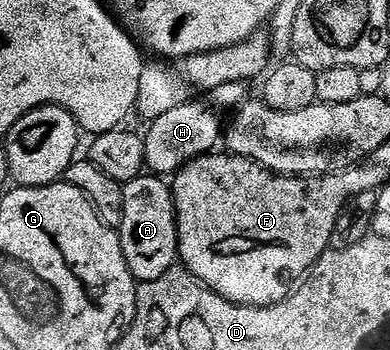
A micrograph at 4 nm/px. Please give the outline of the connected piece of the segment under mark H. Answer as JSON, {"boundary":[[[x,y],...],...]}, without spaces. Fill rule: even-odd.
{"boundary":[[[242,80],[226,82],[184,105],[175,106],[174,110],[169,110],[162,117],[151,121],[147,125],[148,132],[143,133],[147,171],[161,178],[168,178],[187,166],[190,161],[209,155],[219,140],[221,143],[226,117],[235,113],[236,109],[249,99],[247,87],[249,85]]]}

